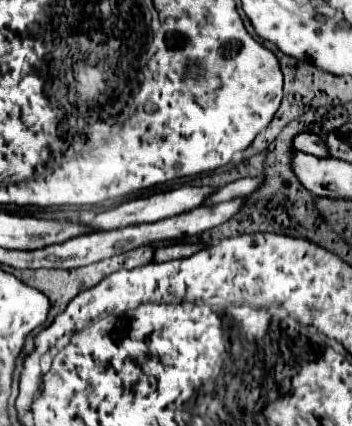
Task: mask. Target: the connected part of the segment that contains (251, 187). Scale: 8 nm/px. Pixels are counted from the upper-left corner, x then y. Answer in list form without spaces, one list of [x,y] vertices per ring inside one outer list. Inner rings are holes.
[[[248,176],[248,178],[240,178],[236,182],[230,182],[226,186],[222,186],[214,196],[210,196],[206,200],[206,204],[218,204],[218,202],[226,202],[230,198],[236,198],[236,196],[250,196],[254,194],[264,182],[264,176]]]

